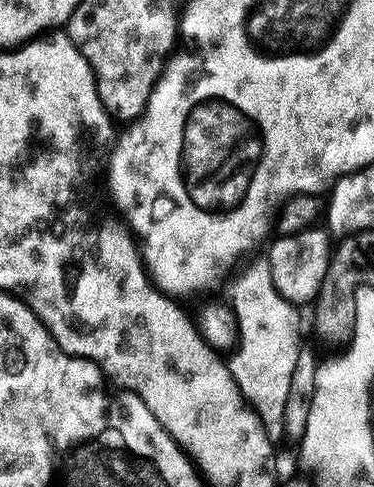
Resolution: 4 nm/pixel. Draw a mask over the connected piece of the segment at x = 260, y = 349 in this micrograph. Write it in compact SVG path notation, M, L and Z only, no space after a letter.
M268 261L253 262L229 286L229 298L237 317L237 342L227 365L246 403L261 419L266 431L280 431L285 425L285 405L291 392L295 360L303 345L298 307L273 287Z

